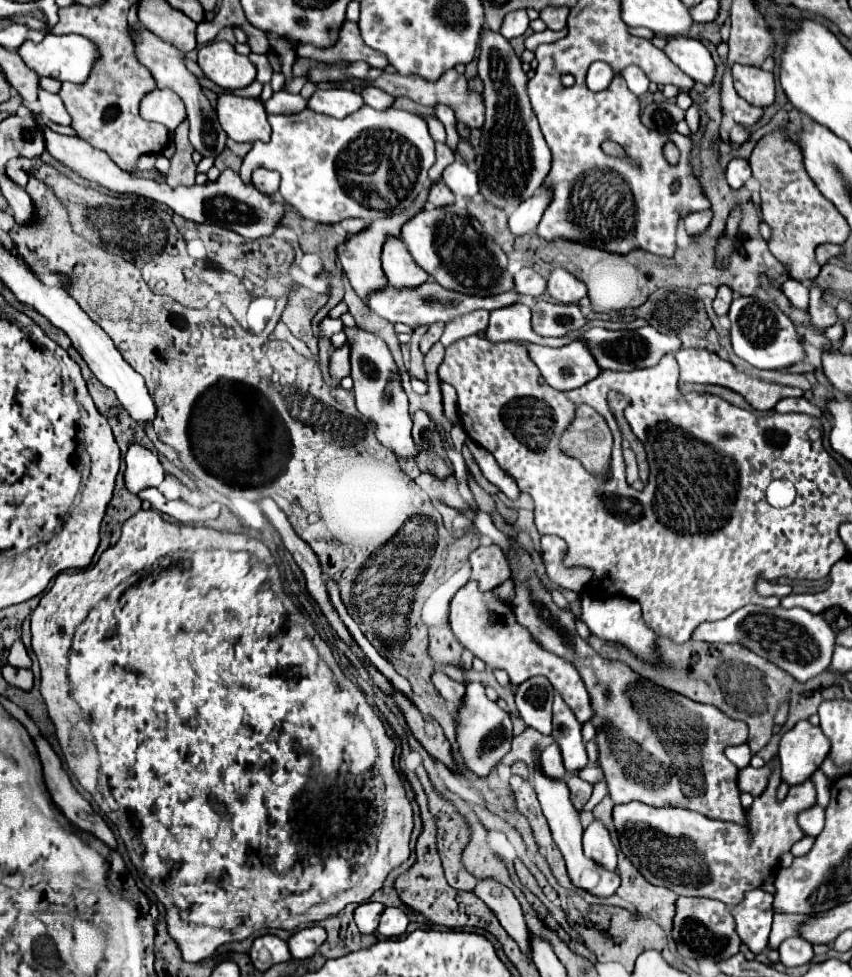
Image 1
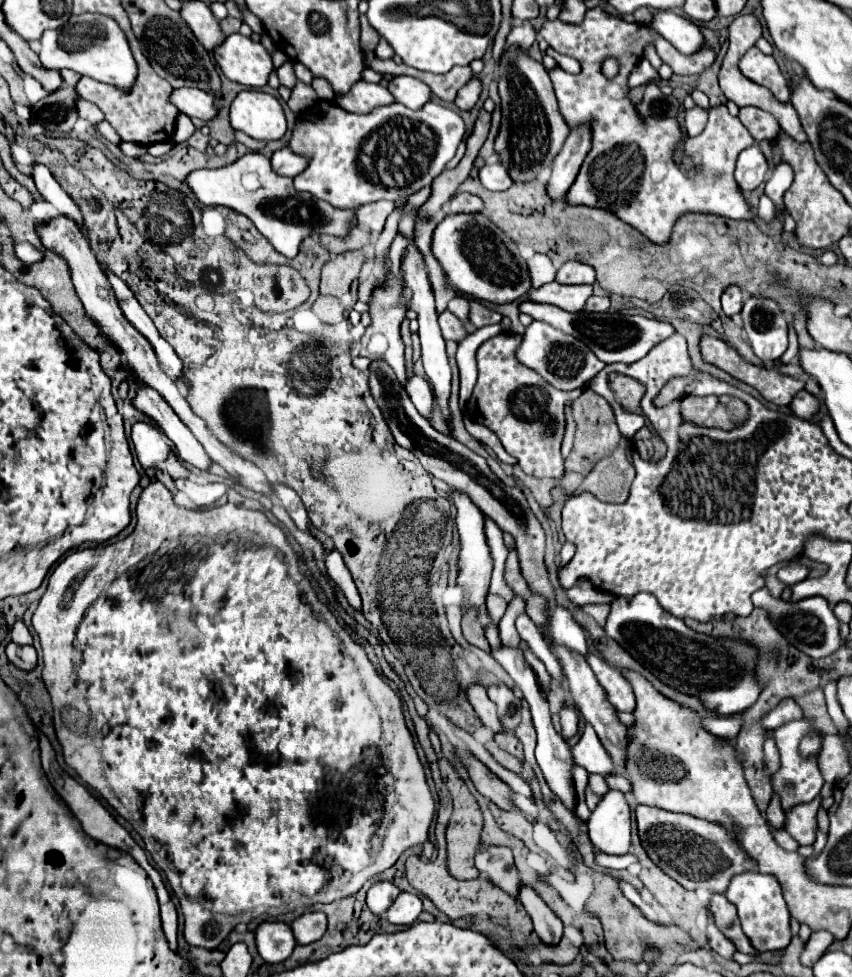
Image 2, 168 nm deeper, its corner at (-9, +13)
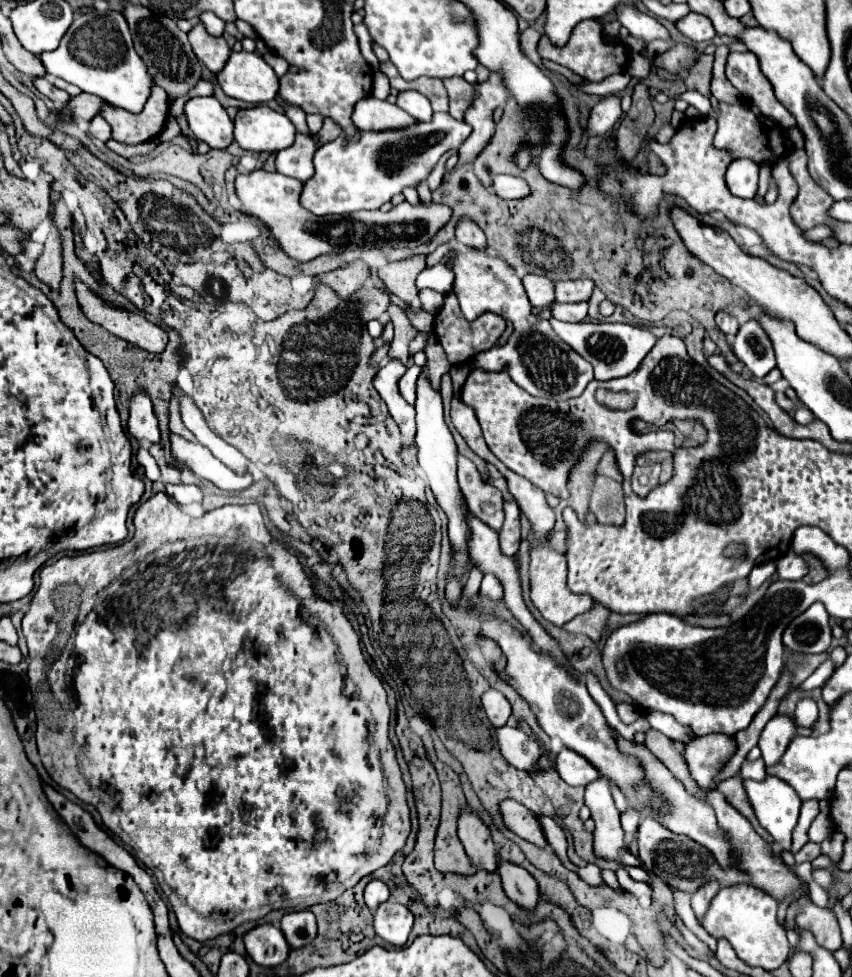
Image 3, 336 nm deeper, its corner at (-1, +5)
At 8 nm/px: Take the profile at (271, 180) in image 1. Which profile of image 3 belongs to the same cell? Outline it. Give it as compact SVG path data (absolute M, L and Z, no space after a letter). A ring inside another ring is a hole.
M296 132L294 144L276 154L276 172L296 178L300 182L308 180L314 174L314 164L312 164L314 152L316 152L314 138Z

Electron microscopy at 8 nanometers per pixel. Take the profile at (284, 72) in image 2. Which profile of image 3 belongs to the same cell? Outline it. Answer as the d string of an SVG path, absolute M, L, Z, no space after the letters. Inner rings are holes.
M276 96L276 102L284 108L284 114L292 120L292 124L298 128L298 132L306 132L306 134L310 134L310 130L308 130L308 126L306 126L306 112L304 112L300 106L288 104L288 102L282 100L280 96Z

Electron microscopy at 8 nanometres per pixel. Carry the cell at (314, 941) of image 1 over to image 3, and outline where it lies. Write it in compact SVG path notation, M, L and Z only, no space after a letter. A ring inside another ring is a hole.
M310 910L286 914L280 922L280 928L282 928L290 948L308 946L316 938L316 920Z

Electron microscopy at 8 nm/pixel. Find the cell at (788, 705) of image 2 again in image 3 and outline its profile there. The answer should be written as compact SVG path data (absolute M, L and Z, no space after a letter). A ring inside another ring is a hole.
M708 734L698 736L686 744L686 760L694 780L700 786L710 786L714 778L722 772L722 768L730 762L730 758L738 750L738 742L734 736L726 734Z

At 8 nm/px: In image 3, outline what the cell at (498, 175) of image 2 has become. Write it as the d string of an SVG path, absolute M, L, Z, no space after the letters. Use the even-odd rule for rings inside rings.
M496 176L490 190L504 198L504 200L510 200L510 198L522 198L522 196L528 196L530 188L526 186L526 182L522 178L516 178L516 176Z

